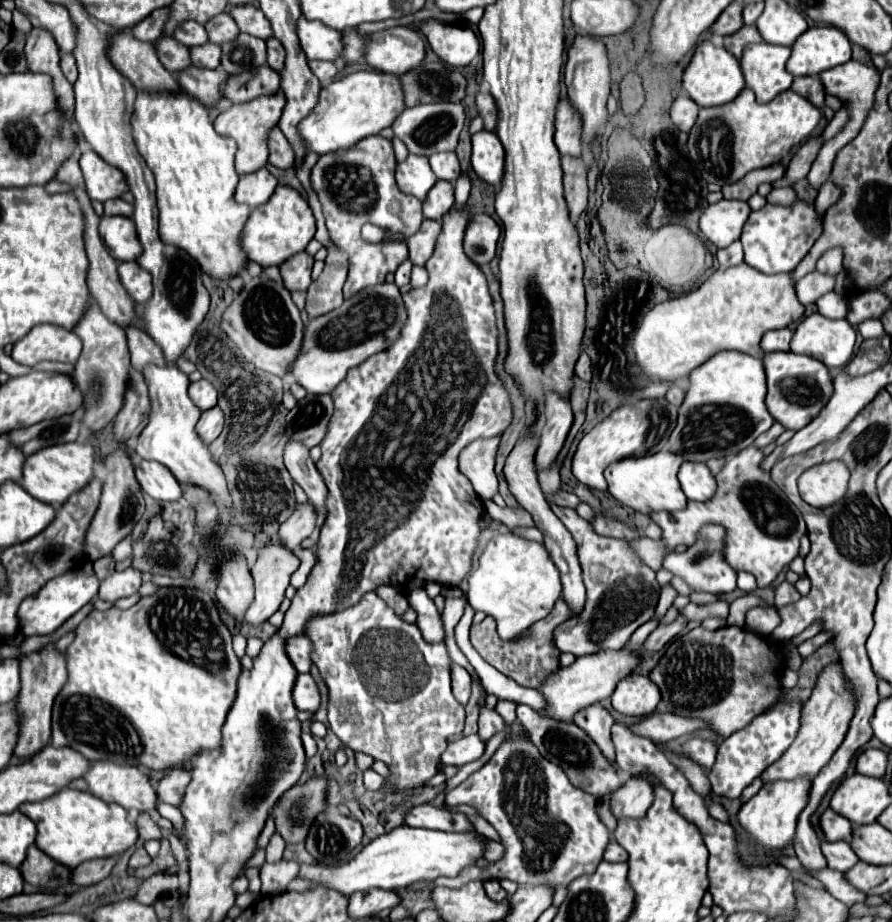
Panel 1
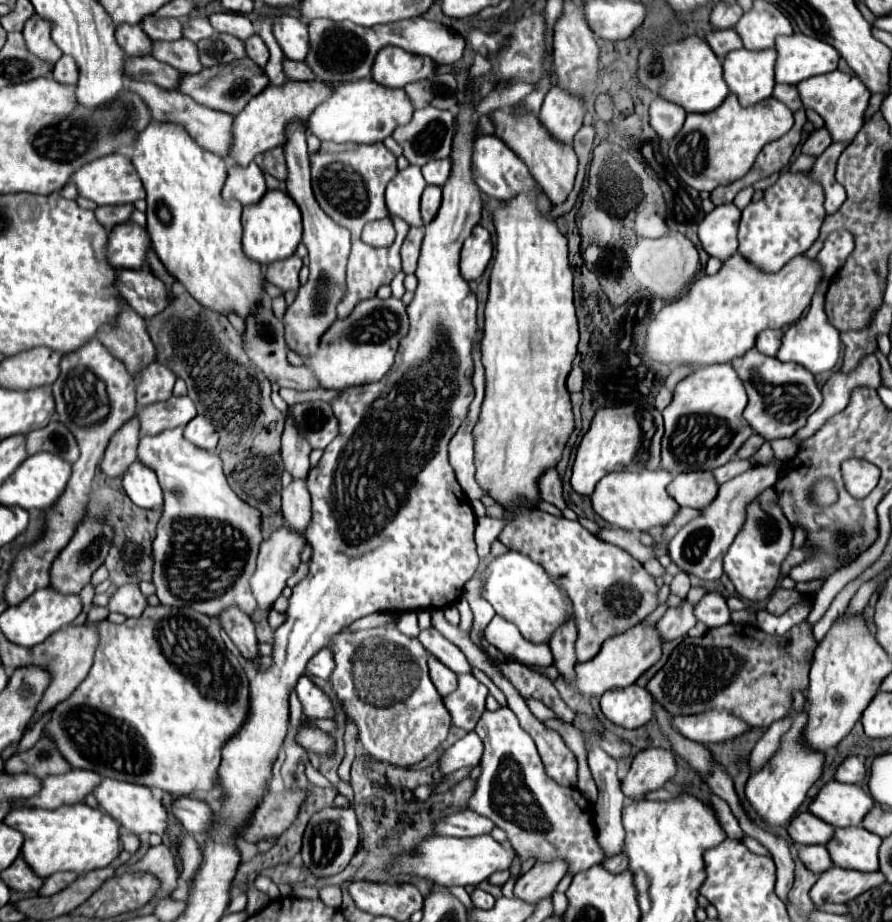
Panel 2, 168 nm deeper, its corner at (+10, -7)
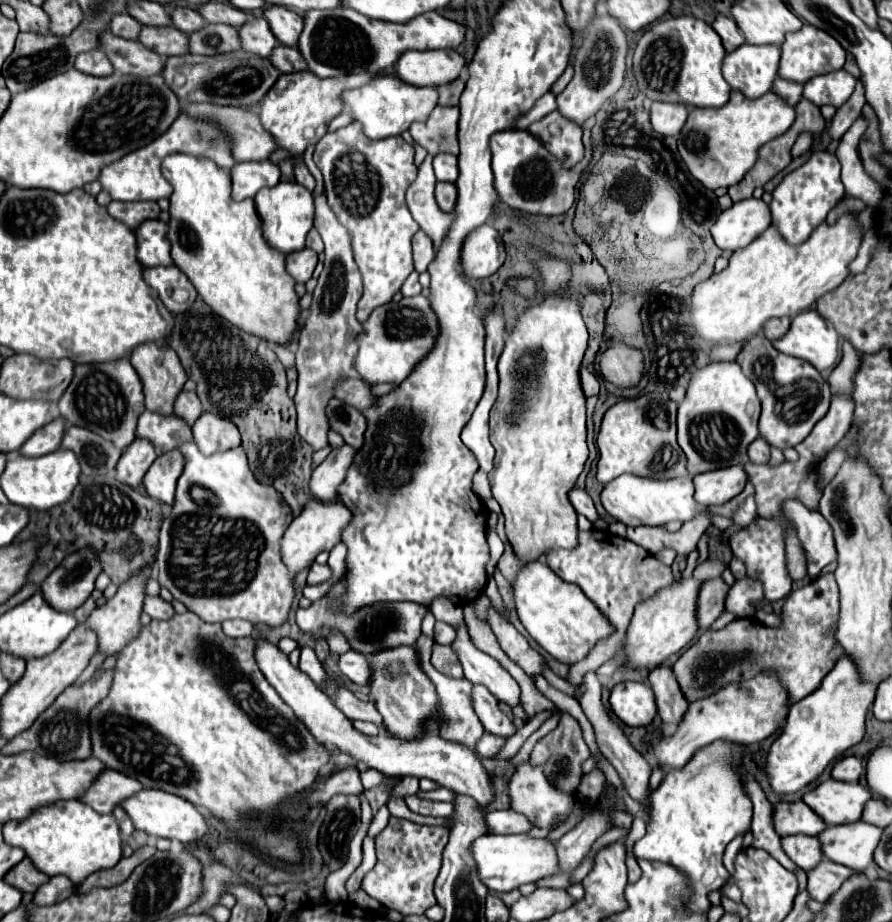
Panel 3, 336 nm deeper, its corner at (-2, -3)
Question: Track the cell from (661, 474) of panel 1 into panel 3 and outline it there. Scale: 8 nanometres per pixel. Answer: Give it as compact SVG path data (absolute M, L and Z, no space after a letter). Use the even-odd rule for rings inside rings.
M620 475L612 479L600 493L604 509L624 525L666 525L670 521L690 521L702 511L702 505L694 501L694 485L690 477L678 477L668 481L658 481L638 475Z

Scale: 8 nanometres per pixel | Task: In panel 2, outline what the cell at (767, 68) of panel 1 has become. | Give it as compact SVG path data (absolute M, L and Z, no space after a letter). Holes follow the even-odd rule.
M736 49L730 51L724 59L724 79L732 93L740 97L742 107L756 105L774 91L774 65L776 65L776 49L764 51L748 51Z

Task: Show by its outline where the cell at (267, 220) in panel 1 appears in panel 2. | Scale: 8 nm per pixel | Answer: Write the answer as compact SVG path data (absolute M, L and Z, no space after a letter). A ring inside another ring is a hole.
M268 191L264 199L256 205L244 207L242 213L242 249L244 255L260 265L268 265L296 253L296 247L302 239L302 215L296 203L284 191Z

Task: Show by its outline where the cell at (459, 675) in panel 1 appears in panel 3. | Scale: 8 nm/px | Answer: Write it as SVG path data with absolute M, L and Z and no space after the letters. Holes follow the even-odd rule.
M434 643L434 647L432 647L432 665L444 675L450 675L450 677L456 677L456 679L462 677L462 667L460 667L460 661L456 659L456 653L452 651L452 647Z

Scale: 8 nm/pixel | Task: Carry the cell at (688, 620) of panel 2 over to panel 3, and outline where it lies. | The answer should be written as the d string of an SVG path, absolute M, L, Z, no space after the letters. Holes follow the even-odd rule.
M710 579L702 585L698 597L698 625L706 631L722 613L724 613L724 599L730 591L730 585L724 579Z

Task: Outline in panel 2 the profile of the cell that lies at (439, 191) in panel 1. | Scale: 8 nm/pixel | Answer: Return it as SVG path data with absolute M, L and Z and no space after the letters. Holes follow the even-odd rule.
M428 185L422 193L422 209L420 209L424 223L430 223L436 217L438 209L440 209L440 203L442 203L442 189L434 187L434 185Z

